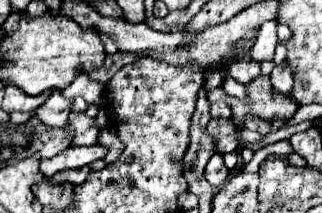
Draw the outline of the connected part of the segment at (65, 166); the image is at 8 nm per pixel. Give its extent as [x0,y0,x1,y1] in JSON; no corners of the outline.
[39,144,107,176]

